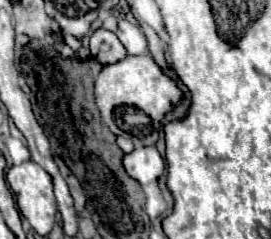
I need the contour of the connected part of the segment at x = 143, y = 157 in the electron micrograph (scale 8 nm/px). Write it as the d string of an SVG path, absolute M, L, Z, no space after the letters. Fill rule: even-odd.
M154 146L136 148L132 154L124 156L126 172L138 180L142 186L156 182L164 174L164 160Z

